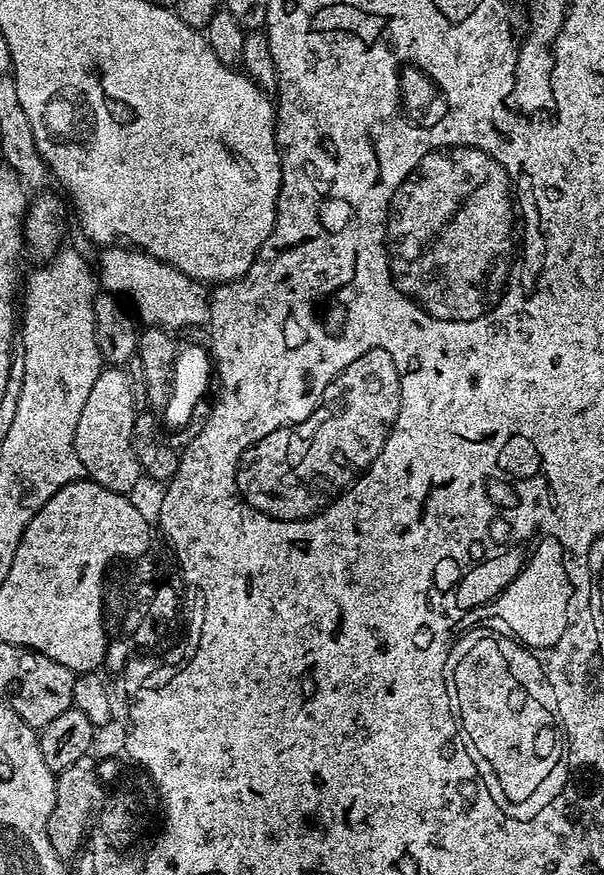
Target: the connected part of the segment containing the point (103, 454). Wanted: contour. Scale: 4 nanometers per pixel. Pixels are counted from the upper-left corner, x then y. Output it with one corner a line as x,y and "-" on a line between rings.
120,366
101,367
86,398
86,406
82,406
82,418
78,418
78,426
74,430
74,450
87,479
106,486
106,490
125,494
131,493
131,488
142,480
140,463
132,445
137,415
131,376

